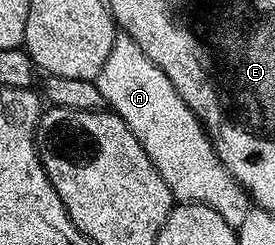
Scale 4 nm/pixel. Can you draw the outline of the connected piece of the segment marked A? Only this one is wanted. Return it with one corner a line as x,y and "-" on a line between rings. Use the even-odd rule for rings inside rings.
123,32
117,33
114,44
110,48
110,56
106,56
106,64
102,64
102,72
98,72
94,81
98,92
102,92
107,107
124,121
126,128
130,128
130,132
134,132
146,156
150,156
154,168
158,168
158,176
166,180
166,188
170,188
173,199
177,203
206,204
214,208
218,216
226,220
226,224
239,228
242,220
246,220
250,209
248,191
224,167
218,152
212,146
212,141
204,131
204,125
200,123
200,117
189,108
186,100
182,100
182,96
178,94
178,88
174,88
174,84
170,82
170,76
166,76
166,72
162,72
162,68
158,68
154,60
150,60
150,56
138,46
135,39

